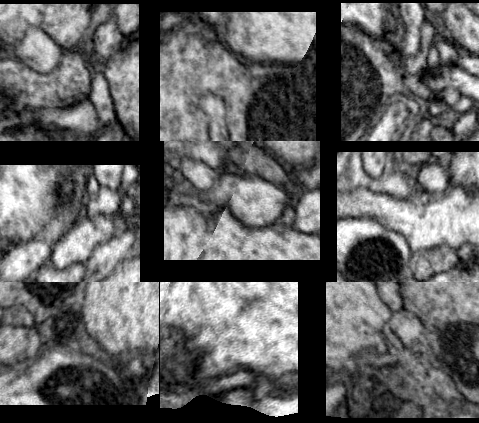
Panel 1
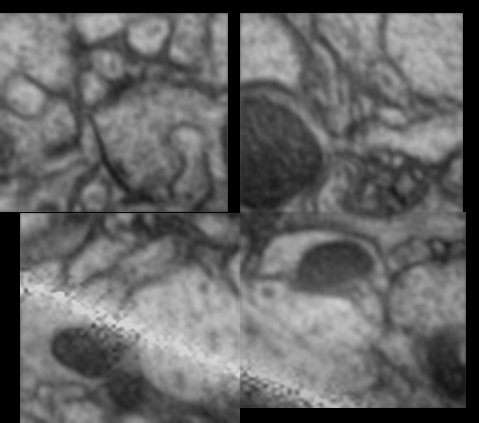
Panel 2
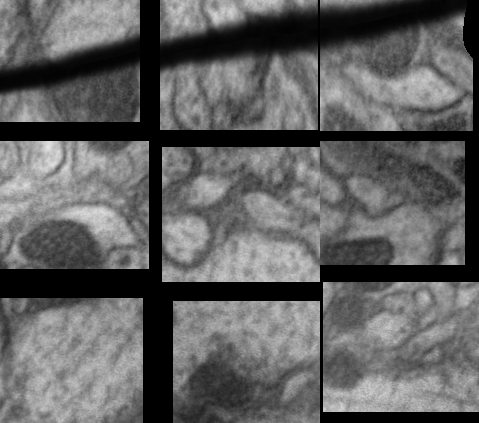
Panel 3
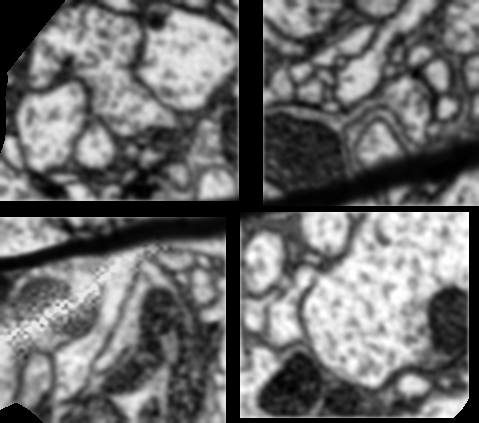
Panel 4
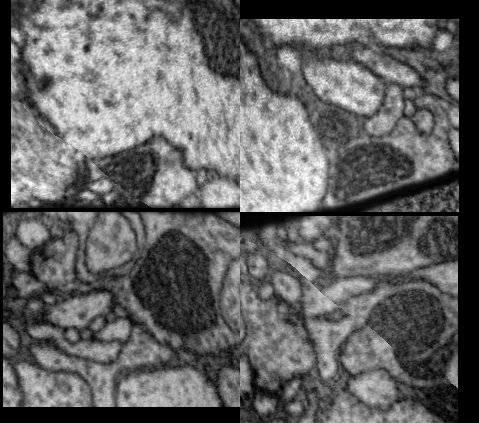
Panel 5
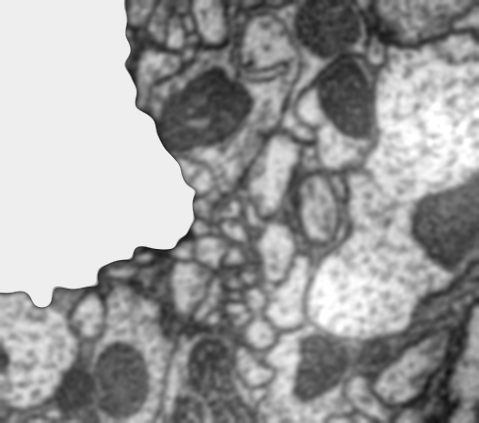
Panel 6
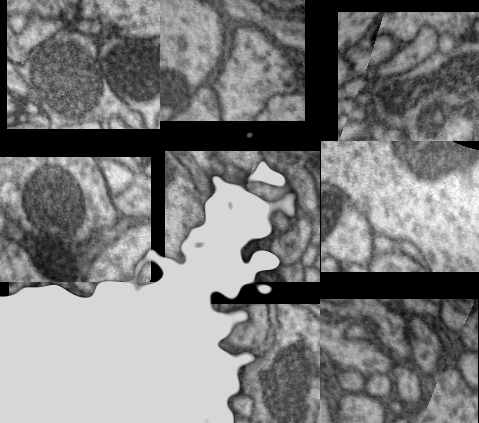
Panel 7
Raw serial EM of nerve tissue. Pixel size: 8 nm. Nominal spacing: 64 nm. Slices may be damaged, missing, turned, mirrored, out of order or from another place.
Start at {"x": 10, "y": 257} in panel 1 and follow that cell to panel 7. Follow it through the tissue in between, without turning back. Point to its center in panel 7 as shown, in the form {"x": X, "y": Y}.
{"x": 409, "y": 55}

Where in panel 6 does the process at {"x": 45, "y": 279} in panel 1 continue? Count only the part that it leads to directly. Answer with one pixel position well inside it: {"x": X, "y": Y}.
{"x": 284, "y": 309}

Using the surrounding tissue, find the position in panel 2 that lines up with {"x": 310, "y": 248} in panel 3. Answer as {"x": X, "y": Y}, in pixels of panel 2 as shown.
{"x": 127, "y": 301}

